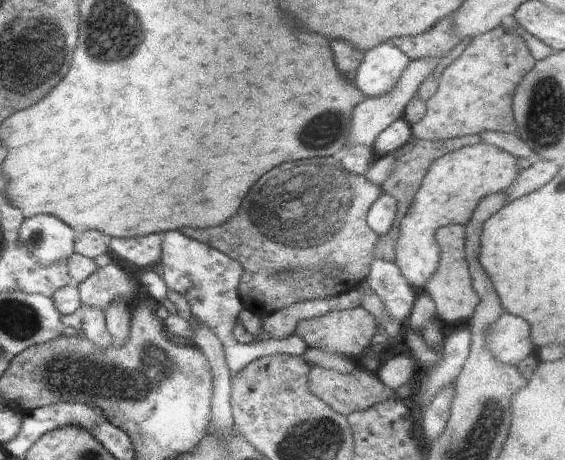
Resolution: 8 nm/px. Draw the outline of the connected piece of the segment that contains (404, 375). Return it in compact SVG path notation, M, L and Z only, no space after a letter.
M401 351L393 355L389 361L383 363L379 371L379 379L389 387L389 389L399 389L403 387L411 375L417 369L417 359L413 357L411 351Z

